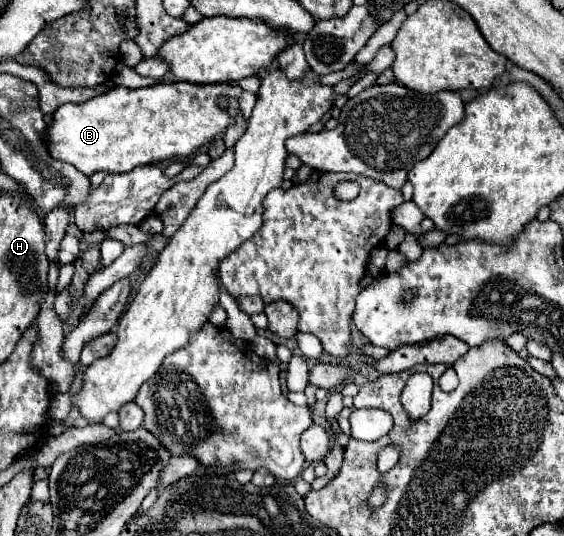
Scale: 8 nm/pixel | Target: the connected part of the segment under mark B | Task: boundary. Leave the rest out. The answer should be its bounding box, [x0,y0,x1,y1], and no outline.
[48,83,242,175]

